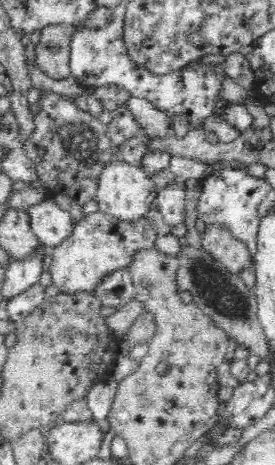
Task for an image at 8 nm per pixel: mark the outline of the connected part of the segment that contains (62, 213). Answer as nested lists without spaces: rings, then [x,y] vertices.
[[[53,198],[27,208],[31,227],[43,248],[50,252],[74,232],[75,223],[69,211],[63,210]]]

